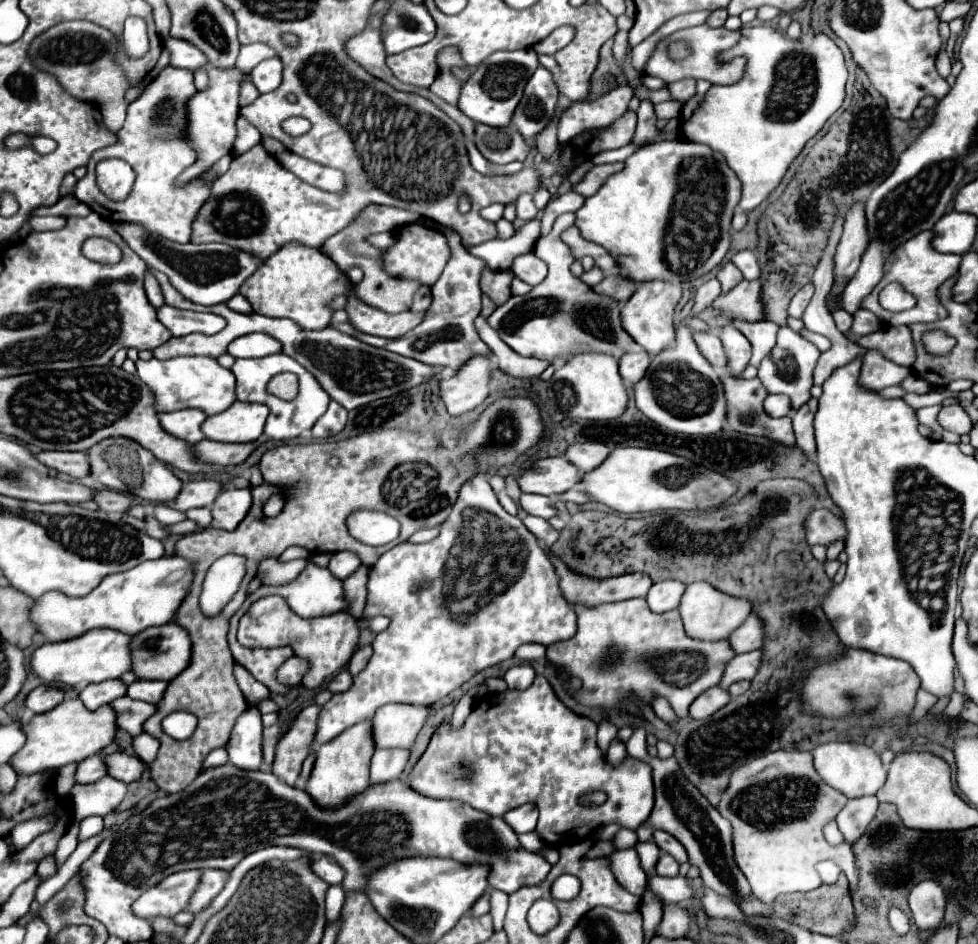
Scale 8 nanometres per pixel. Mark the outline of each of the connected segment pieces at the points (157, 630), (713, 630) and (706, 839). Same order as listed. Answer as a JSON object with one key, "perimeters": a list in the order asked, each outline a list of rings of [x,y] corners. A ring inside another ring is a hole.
{"perimeters":[[[[166,623],[160,627],[148,627],[146,631],[138,633],[132,641],[132,655],[134,655],[134,667],[132,671],[140,679],[162,679],[170,681],[176,675],[180,675],[192,657],[192,643],[188,637],[188,631],[176,623]]],[[[692,583],[686,587],[678,611],[682,615],[684,631],[688,637],[702,639],[702,641],[718,641],[718,639],[728,637],[728,633],[732,633],[732,629],[736,629],[738,625],[744,623],[744,619],[750,615],[750,607],[752,607],[750,601],[728,597],[728,595],[712,589],[712,585],[708,585],[708,583]]],[[[646,755],[644,761],[652,765],[654,769],[654,787],[656,787],[656,805],[650,813],[650,817],[644,821],[644,825],[638,827],[638,837],[640,841],[650,841],[652,833],[656,829],[668,831],[674,835],[688,851],[690,865],[698,867],[700,877],[708,889],[714,889],[718,895],[730,897],[736,905],[740,897],[748,897],[750,885],[740,871],[740,867],[734,861],[734,851],[732,851],[732,825],[728,819],[724,819],[704,797],[700,791],[688,783],[688,779],[680,773],[680,767],[676,765],[676,759],[658,759]]]]}

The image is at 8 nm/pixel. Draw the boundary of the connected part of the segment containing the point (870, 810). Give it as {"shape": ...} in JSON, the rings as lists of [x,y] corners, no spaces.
{"shape":[[[875,795],[850,799],[848,805],[840,811],[836,823],[850,845],[858,841],[858,837],[868,829],[870,821],[876,817],[876,811],[878,811],[878,799]]]}

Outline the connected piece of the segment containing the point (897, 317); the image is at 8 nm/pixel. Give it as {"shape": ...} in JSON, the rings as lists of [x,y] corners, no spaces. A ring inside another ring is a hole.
{"shape":[[[924,231],[924,233],[918,233],[916,237],[912,237],[912,241],[906,241],[904,245],[900,245],[900,249],[896,249],[896,253],[888,259],[888,265],[884,265],[884,277],[882,277],[880,285],[876,285],[876,289],[864,299],[862,307],[874,311],[886,325],[894,325],[894,327],[896,325],[912,325],[916,321],[932,323],[932,321],[944,319],[948,315],[948,311],[944,309],[944,305],[938,299],[938,287],[946,279],[950,279],[952,275],[958,273],[962,257],[954,255],[954,253],[938,253],[932,247],[932,239],[934,239],[934,231]],[[892,281],[900,283],[906,291],[910,291],[918,299],[914,309],[908,309],[908,311],[902,311],[902,313],[892,313],[892,311],[886,311],[886,309],[880,307],[878,293],[884,289],[884,285],[888,285]]]}

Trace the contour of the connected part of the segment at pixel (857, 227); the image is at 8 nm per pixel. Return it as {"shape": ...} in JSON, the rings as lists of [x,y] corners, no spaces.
{"shape":[[[856,203],[856,209],[848,213],[844,221],[844,233],[834,253],[834,283],[830,293],[826,295],[826,307],[830,313],[838,309],[836,301],[842,295],[846,283],[852,279],[860,265],[860,257],[864,255],[864,245],[868,243],[868,235],[864,229],[864,205]]]}

